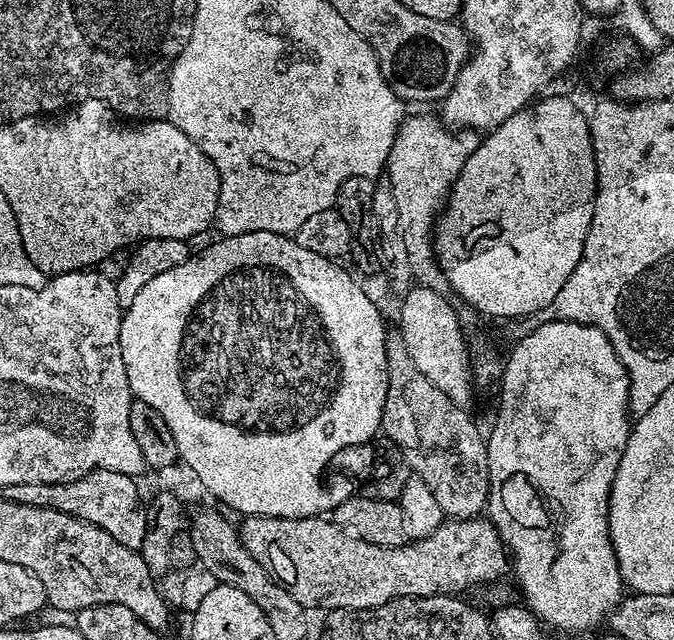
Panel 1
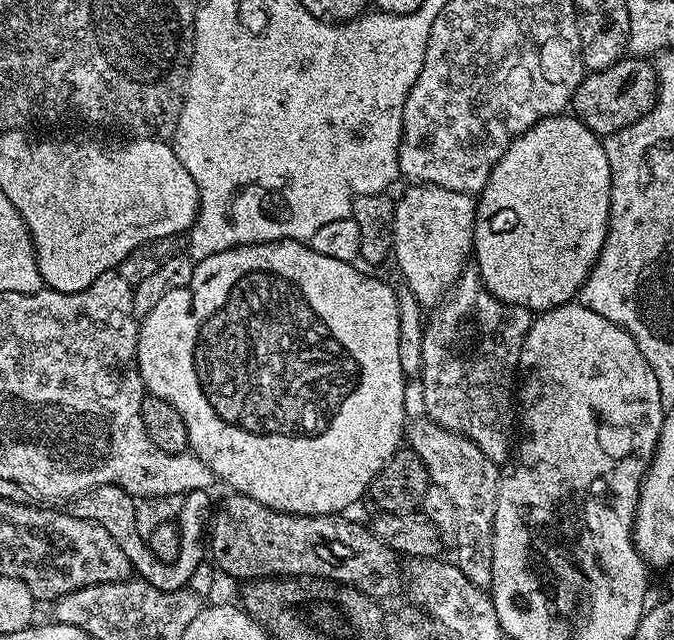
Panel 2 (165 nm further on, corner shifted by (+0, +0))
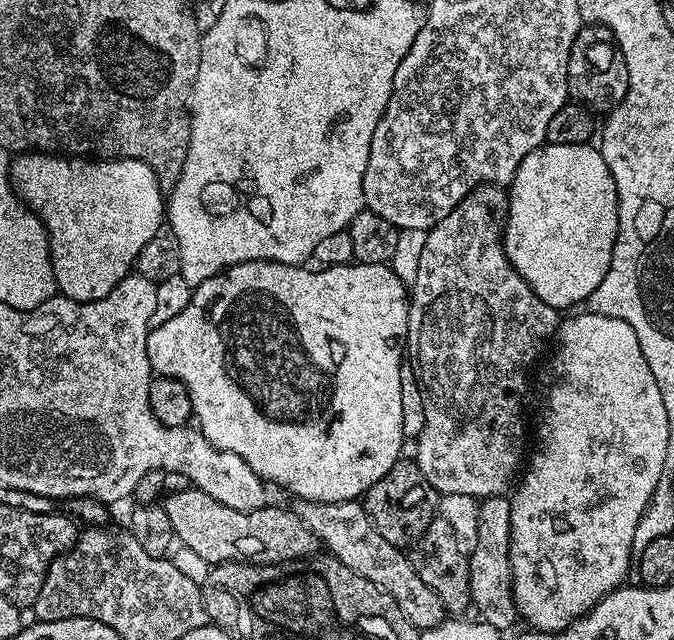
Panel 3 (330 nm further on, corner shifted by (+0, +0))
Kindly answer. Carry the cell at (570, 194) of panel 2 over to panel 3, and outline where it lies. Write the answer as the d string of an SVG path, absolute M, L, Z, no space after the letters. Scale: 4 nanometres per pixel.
M545 142L522 158L506 188L506 215L502 220L504 253L514 270L522 274L530 290L534 290L546 306L568 310L564 308L571 304L583 305L588 296L598 290L598 282L602 282L602 278L606 278L606 270L610 270L617 234L618 194L610 166L606 166L606 158L602 158L599 147L588 142Z

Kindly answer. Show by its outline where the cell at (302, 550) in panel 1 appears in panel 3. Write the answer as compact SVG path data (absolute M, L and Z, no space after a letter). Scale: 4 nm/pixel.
M190 487L181 492L172 492L162 507L170 518L175 539L194 554L206 558L209 566L243 562L257 566L277 566L287 560L300 560L318 548L318 537L296 515L291 507L272 508L265 506L258 510L232 510L222 506L210 494Z

